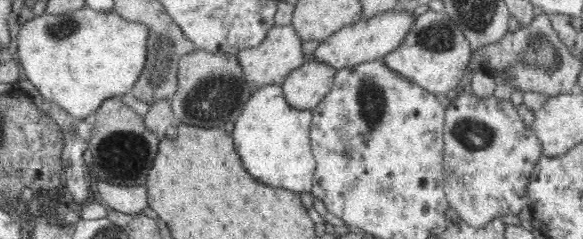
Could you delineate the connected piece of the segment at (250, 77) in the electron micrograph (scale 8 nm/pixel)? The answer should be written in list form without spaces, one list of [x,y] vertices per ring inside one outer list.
[[[275,25],[268,30],[266,38],[258,46],[244,48],[236,53],[238,63],[242,67],[242,76],[246,78],[246,85],[250,86],[251,91],[256,92],[267,85],[284,85],[287,76],[304,64],[302,42],[292,25]]]

